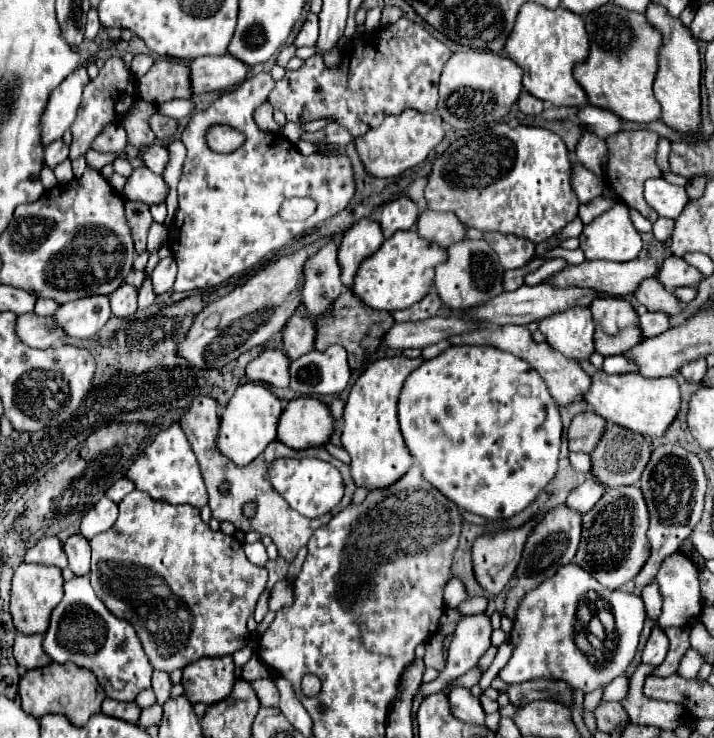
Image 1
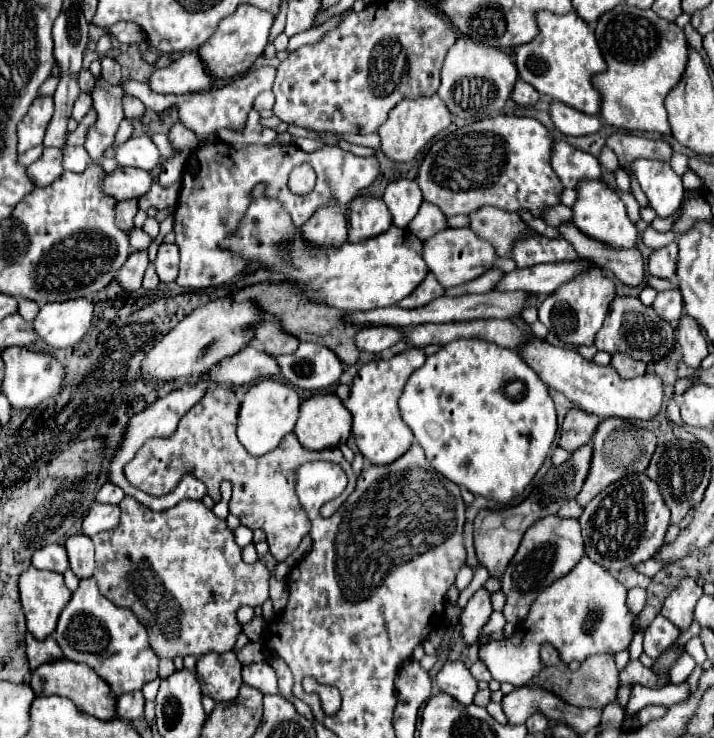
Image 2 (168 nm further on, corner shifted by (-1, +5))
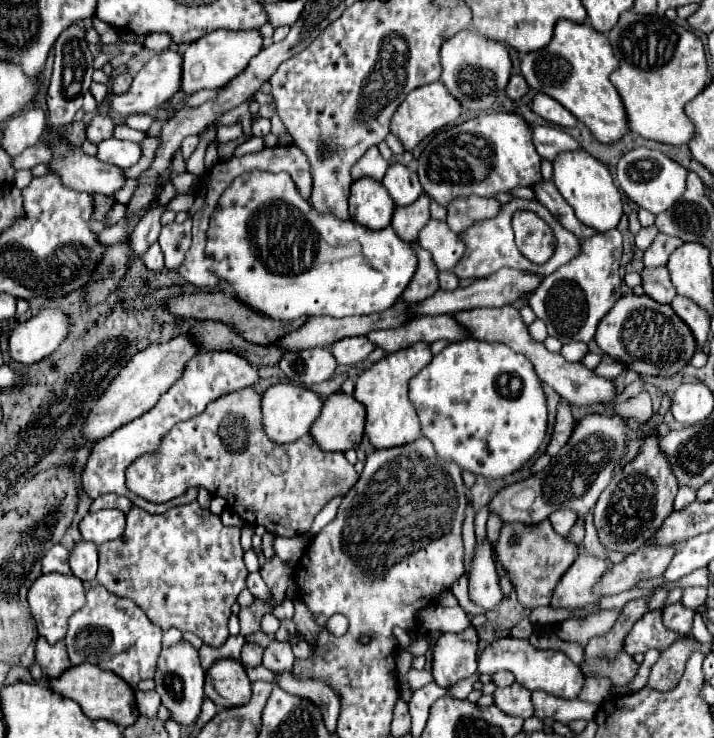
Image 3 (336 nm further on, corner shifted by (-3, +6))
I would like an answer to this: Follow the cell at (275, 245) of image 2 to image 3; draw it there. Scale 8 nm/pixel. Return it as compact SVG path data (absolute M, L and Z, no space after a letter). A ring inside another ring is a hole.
M247 172L245 176L237 176L237 180L233 180L233 184L223 192L221 200L217 202L217 208L211 216L209 228L207 228L207 246L205 246L205 260L211 272L215 272L225 284L231 286L233 296L249 306L255 308L255 312L261 312L261 316L269 316L269 320L297 320L301 316L335 316L335 318L345 318L345 316L361 316L361 314L375 314L375 312L383 312L385 308L391 308L403 294L403 290L407 288L409 280L415 274L417 268L417 256L411 248L409 242L401 240L391 226L383 228L383 230L369 230L361 224L355 224L353 220L341 220L333 214L321 214L317 212L311 202L307 202L305 198L301 198L301 194L297 192L297 186L293 182L293 178L285 172L281 174L273 174L273 172Z

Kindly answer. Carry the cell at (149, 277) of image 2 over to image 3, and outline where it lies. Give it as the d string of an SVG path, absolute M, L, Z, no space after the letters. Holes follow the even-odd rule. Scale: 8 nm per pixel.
M157 242L149 246L149 250L145 252L143 260L145 260L145 266L149 270L153 270L153 272L161 272L163 270L163 252L161 252L161 248L159 248Z

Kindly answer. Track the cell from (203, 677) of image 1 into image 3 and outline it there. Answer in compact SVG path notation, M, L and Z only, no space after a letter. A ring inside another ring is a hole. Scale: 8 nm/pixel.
M231 658L217 660L205 674L205 694L221 708L247 704L251 696L251 682L243 664Z

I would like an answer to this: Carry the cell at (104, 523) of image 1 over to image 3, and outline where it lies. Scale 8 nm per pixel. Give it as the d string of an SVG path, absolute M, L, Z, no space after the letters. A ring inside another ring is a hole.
M101 510L95 514L87 514L79 524L83 540L93 544L103 544L107 540L115 540L125 530L125 514L119 510Z

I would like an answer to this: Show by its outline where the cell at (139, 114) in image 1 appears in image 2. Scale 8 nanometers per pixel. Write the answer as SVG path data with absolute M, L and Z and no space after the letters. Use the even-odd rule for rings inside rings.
M131 95L123 97L123 109L125 109L125 119L129 119L129 121L133 121L133 119L141 121L145 117L145 113L147 113L145 105L139 99L131 97Z

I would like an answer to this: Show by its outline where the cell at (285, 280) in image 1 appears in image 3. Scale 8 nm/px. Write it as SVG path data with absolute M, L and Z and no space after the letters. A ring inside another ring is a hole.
M179 334L175 338L171 338L169 342L163 344L155 344L149 346L141 352L137 352L129 364L125 364L121 368L121 372L113 378L113 384L109 384L105 388L105 392L101 394L101 398L97 400L97 404L93 406L93 412L89 412L89 416L85 418L85 424L81 428L81 434L85 436L87 442L99 442L105 436L109 436L113 430L129 424L131 420L135 420L137 416L145 414L149 408L153 408L159 400L159 396L163 392L169 390L171 384L175 384L175 380L181 376L183 368L185 368L185 360L191 360L199 350L195 348L195 342L185 334Z

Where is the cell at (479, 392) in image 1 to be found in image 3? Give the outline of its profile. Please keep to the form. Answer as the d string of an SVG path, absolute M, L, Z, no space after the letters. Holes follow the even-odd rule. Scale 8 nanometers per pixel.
M459 340L439 352L409 384L409 398L421 420L423 436L429 438L441 458L457 462L475 476L503 478L519 470L541 446L547 432L547 402L533 364L501 342Z

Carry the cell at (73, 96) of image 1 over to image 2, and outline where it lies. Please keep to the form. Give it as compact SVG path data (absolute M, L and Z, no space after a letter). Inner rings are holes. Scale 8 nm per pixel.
M43 95L33 101L33 105L29 107L29 113L19 123L19 145L17 145L19 153L25 153L27 149L43 143L43 137L53 113L55 113L53 95Z

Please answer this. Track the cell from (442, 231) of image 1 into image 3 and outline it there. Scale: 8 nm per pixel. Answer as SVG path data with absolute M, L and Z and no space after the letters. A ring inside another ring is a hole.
M421 194L413 204L405 208L395 208L391 226L401 240L415 242L419 230L427 224L427 220L429 220L429 198Z

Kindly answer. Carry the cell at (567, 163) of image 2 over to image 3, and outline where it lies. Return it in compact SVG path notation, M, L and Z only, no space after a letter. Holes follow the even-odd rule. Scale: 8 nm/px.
M529 124L529 128L533 132L535 150L547 160L553 160L559 152L579 148L579 142L575 138L571 138L569 134L565 134L561 128L541 126L541 124Z

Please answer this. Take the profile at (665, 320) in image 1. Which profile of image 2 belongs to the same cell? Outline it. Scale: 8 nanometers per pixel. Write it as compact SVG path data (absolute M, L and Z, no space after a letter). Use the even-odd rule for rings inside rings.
M663 291L663 293L657 293L657 299L653 301L653 309L667 323L675 323L683 315L683 297L681 297L679 291Z

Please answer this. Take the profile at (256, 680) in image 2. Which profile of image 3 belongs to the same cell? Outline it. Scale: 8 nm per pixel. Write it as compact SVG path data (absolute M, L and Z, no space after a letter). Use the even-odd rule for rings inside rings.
M247 642L241 650L241 662L247 666L259 666L263 658L263 648L259 644L251 644Z

